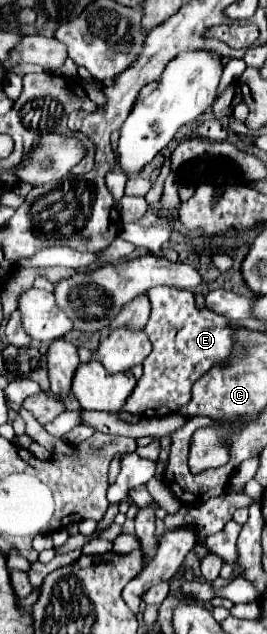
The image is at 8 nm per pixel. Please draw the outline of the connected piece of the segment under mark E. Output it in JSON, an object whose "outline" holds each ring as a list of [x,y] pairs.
{"outline":[[[155,287],[147,295],[151,299],[151,315],[145,325],[145,333],[153,351],[143,361],[143,375],[123,411],[139,413],[143,417],[163,417],[177,413],[191,401],[193,383],[211,367],[217,363],[229,363],[233,357],[237,327],[231,327],[231,319],[225,315],[217,315],[207,307],[199,309],[195,305],[195,295],[187,289]]]}

